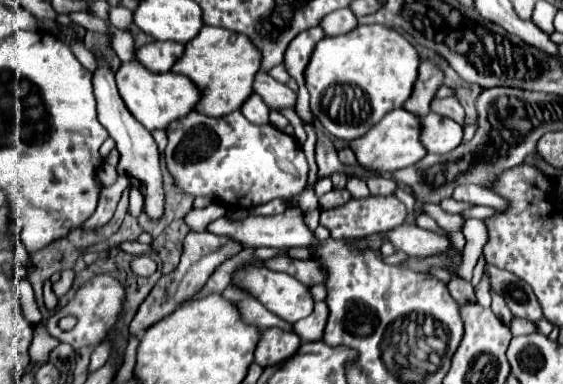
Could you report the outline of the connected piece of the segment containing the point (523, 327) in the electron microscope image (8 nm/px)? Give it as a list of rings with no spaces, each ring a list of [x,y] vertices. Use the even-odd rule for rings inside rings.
[[[513,317],[511,323],[509,323],[509,329],[513,335],[523,335],[523,333],[533,333],[535,331],[535,325],[527,319],[519,319],[519,317]]]

